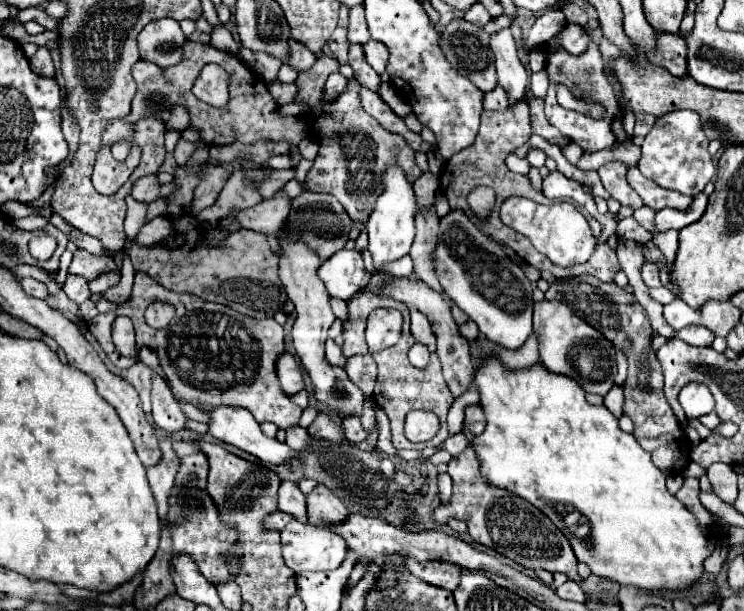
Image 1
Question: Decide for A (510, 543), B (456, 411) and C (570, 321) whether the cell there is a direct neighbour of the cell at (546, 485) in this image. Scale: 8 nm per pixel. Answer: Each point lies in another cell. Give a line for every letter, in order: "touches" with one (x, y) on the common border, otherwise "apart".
A: touches (521, 497)
B: touches (476, 393)
C: touches (564, 374)

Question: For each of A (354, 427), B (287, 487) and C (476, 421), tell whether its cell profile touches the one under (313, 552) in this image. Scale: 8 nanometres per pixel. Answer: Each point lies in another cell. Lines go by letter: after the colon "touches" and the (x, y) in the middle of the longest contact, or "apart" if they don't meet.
A: apart
B: touches (301, 520)
C: apart

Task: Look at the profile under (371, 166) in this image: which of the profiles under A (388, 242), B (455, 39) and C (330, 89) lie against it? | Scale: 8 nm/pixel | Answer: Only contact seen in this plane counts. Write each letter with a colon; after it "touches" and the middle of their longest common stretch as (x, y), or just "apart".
A: touches (379, 182)
B: apart
C: touches (324, 86)

